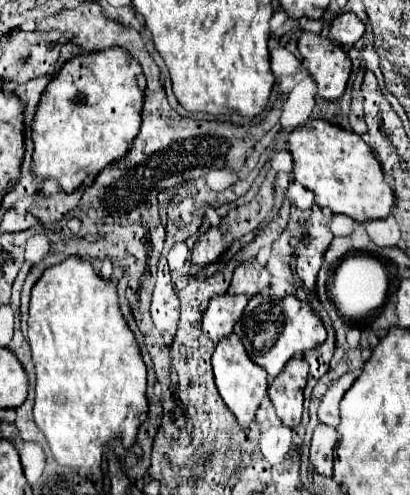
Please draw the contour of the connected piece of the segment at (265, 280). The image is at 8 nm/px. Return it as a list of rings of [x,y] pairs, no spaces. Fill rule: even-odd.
[[[245,260],[235,268],[229,292],[245,294],[251,298],[257,292],[263,292],[263,288],[267,288],[269,282],[271,282],[271,276],[265,266],[261,266],[257,260]]]

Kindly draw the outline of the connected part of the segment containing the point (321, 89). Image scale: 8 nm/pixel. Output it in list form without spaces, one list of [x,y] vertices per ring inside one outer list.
[[[303,32],[297,46],[307,70],[317,82],[319,96],[327,100],[341,98],[351,74],[351,58],[337,40]]]

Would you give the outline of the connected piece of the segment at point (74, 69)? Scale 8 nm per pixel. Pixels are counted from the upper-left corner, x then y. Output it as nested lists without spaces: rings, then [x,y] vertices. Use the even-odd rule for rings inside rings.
[[[107,48],[107,50],[101,50],[101,52],[89,52],[89,54],[79,54],[71,60],[67,60],[63,64],[63,68],[53,76],[53,80],[47,84],[43,96],[41,96],[41,102],[37,106],[37,112],[35,112],[35,120],[33,120],[33,144],[35,144],[35,150],[33,150],[33,162],[31,162],[31,170],[41,176],[41,178],[55,178],[59,182],[59,186],[65,190],[65,192],[73,192],[77,190],[83,180],[93,174],[97,176],[107,164],[119,160],[121,156],[125,156],[131,148],[131,142],[135,140],[135,136],[139,134],[139,128],[141,128],[141,110],[143,110],[143,96],[145,96],[145,74],[139,66],[139,62],[129,56],[129,52],[125,52],[125,48]]]

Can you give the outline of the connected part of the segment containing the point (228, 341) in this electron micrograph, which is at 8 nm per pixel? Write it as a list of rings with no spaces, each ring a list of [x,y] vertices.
[[[237,334],[227,336],[225,340],[221,340],[215,346],[213,372],[215,372],[215,382],[217,382],[221,398],[231,408],[237,422],[241,426],[247,426],[255,418],[255,410],[261,404],[261,400],[267,396],[267,384],[269,384],[267,382],[267,372],[261,366],[253,364],[253,360],[249,360],[249,356],[247,356],[247,352],[245,352]]]

